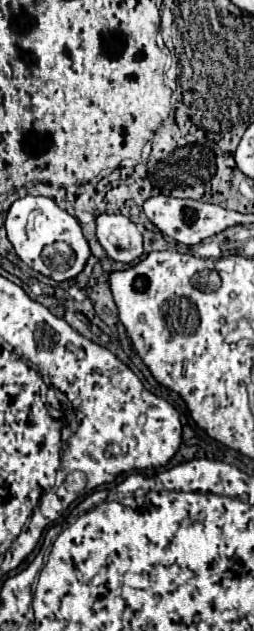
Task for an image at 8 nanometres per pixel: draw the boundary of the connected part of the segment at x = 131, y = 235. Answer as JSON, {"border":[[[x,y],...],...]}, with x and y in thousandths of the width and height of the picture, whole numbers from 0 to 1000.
{"border":[[[382,341],[382,379],[421,404],[476,417],[516,417],[563,401],[563,379],[539,357],[492,341]]]}

